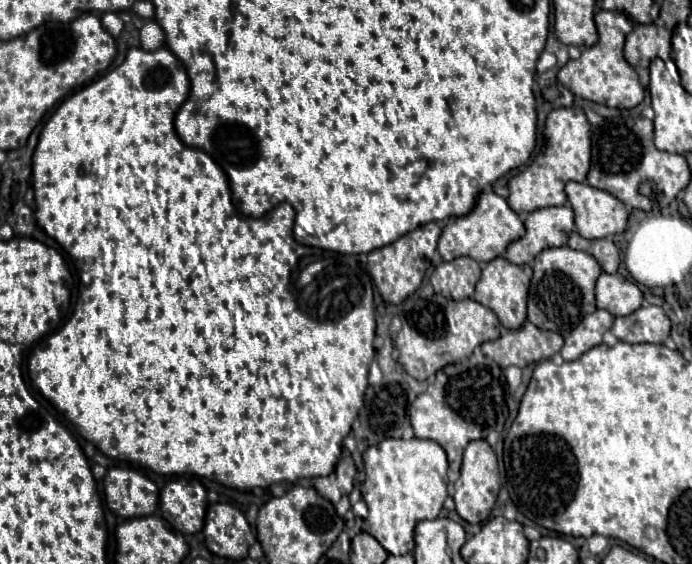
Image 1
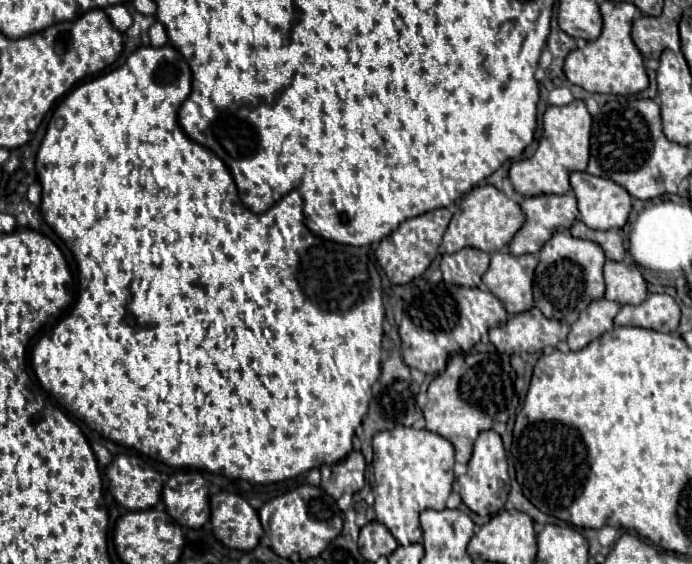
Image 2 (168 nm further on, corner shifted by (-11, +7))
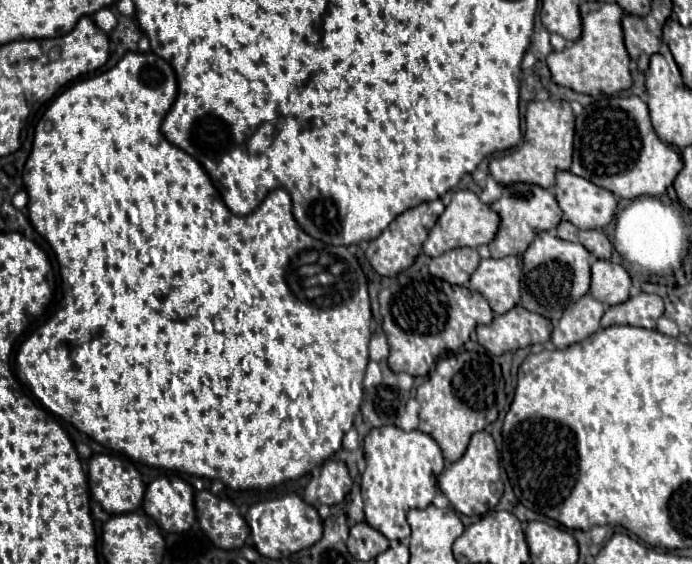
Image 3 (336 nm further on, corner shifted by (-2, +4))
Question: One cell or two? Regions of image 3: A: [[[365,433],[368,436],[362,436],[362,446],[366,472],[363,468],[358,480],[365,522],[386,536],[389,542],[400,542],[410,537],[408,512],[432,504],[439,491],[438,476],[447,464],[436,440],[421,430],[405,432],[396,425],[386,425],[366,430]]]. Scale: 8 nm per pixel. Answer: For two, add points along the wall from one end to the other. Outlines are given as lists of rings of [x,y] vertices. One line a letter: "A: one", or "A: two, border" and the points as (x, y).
A: one

